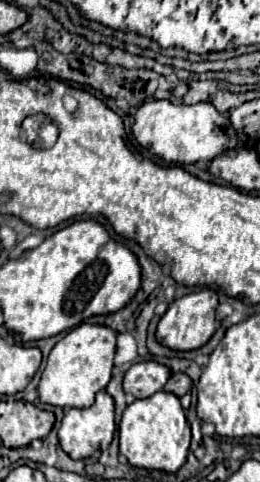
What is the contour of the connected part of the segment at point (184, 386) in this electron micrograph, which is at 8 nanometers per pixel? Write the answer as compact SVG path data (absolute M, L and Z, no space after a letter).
M172 374L168 378L168 382L164 384L164 390L174 394L174 396L184 396L188 390L192 388L192 380L186 376L186 374Z

